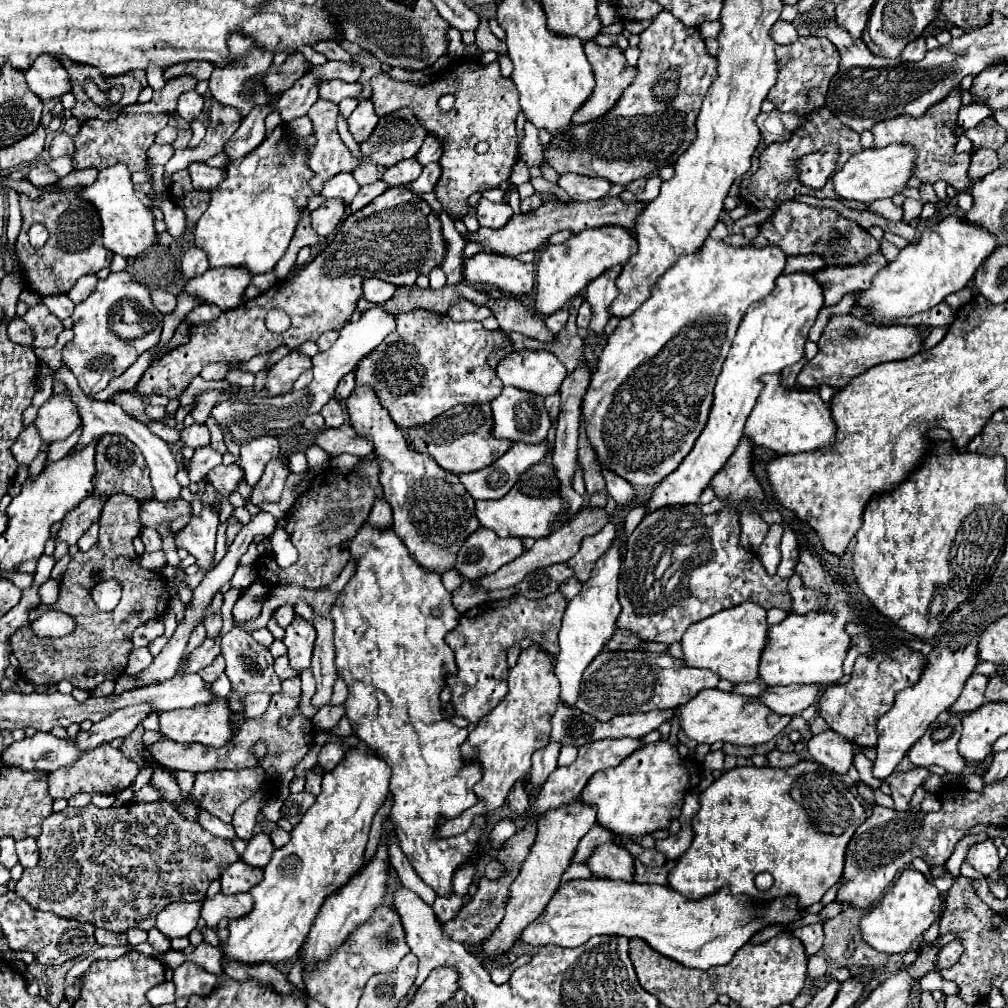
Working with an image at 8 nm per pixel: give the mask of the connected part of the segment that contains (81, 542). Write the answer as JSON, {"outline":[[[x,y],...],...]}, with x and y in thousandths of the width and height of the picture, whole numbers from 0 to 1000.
{"outline":[[[93,519],[93,521],[77,535],[75,541],[79,543],[79,547],[87,547],[95,537],[97,537],[97,519]]]}

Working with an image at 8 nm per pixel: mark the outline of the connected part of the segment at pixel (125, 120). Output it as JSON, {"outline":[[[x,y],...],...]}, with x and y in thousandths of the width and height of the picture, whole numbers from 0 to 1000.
{"outline":[[[143,112],[143,114],[119,114],[113,120],[99,120],[99,118],[87,118],[79,132],[73,136],[75,140],[75,152],[73,152],[73,166],[85,168],[105,168],[113,162],[125,162],[127,168],[143,170],[145,168],[145,150],[153,142],[155,132],[167,124],[165,112]]]}

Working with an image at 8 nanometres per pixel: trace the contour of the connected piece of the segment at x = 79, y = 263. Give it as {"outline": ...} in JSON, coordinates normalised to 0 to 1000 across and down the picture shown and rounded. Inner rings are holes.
{"outline":[[[48,184],[40,188],[42,193],[38,197],[30,197],[26,191],[20,191],[20,205],[22,205],[22,229],[16,241],[20,261],[26,269],[26,283],[36,289],[38,293],[58,293],[67,291],[73,281],[87,271],[97,271],[103,265],[109,265],[113,255],[111,249],[103,247],[101,231],[99,231],[99,215],[95,215],[95,207],[83,201],[77,193],[81,186],[71,188],[58,188],[56,184]],[[32,221],[44,221],[50,229],[50,237],[42,247],[34,247],[28,241],[28,227]]]}

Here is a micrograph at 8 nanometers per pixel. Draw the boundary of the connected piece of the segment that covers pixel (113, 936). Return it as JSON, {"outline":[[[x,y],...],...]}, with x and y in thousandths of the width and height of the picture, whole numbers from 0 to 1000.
{"outline":[[[95,922],[95,934],[99,938],[129,938],[125,926],[109,926],[103,922]]]}

